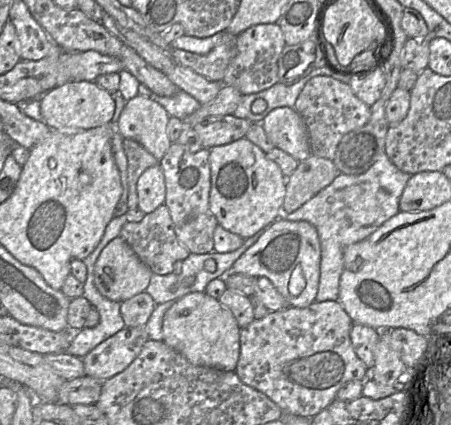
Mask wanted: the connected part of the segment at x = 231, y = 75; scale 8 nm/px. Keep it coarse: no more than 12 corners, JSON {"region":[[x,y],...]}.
{"region":[[278,23],[237,35],[222,85],[242,95],[279,82]]}

